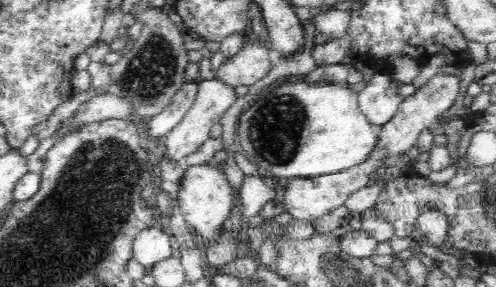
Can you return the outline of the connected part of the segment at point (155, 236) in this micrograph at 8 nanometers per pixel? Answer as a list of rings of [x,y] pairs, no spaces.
[[[155,226],[144,229],[133,242],[134,258],[143,269],[153,269],[159,262],[171,257],[171,236]]]

